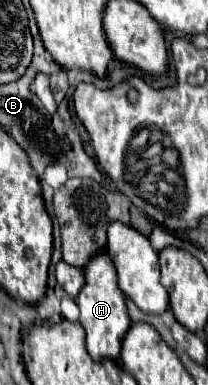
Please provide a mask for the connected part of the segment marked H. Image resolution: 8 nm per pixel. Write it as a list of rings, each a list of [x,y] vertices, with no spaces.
[[[101,251],[101,253],[93,255],[93,259],[89,259],[89,263],[83,267],[83,273],[85,273],[85,283],[75,301],[79,305],[81,325],[87,335],[87,351],[95,361],[101,361],[101,359],[115,361],[121,353],[123,337],[125,337],[127,329],[131,327],[127,307],[125,307],[125,295],[117,287],[115,265],[109,259],[109,255],[105,251]]]

